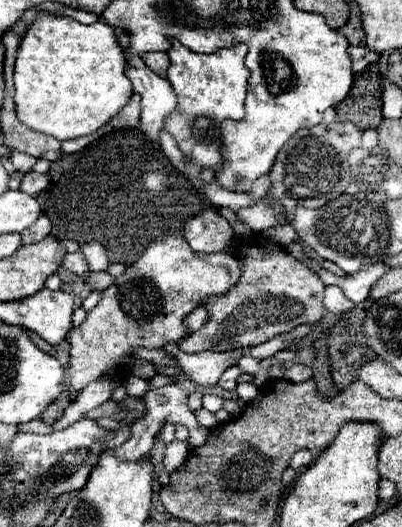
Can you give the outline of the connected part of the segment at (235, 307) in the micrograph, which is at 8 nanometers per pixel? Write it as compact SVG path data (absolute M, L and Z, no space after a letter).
M254 233L246 239L238 239L234 253L244 263L238 285L232 287L226 295L212 297L204 303L210 319L200 331L194 331L190 337L186 337L186 341L180 341L180 351L232 351L242 345L258 345L280 333L288 333L296 325L312 325L320 321L320 307L324 315L324 283L314 271L290 257L284 247Z

